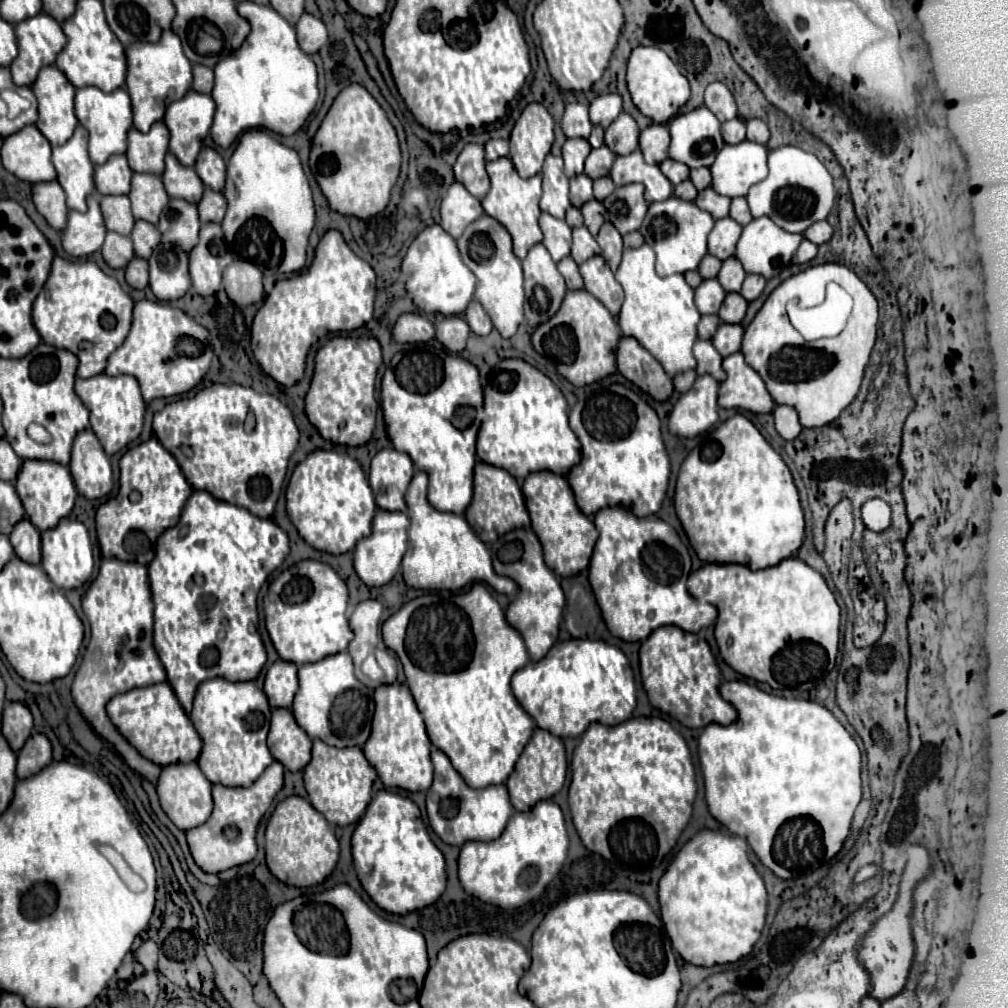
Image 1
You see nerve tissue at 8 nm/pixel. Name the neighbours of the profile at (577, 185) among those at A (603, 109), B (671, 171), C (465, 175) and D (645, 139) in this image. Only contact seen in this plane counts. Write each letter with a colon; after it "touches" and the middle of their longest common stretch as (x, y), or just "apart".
A: apart
B: apart
C: apart
D: apart

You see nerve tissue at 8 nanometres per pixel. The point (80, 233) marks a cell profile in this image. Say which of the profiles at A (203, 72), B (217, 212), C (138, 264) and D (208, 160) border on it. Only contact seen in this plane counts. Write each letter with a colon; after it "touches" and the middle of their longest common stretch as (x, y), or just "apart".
A: apart
B: apart
C: apart
D: apart

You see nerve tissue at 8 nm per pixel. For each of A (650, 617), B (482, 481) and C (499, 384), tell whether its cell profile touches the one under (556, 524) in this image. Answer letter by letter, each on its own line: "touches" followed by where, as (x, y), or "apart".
A: touches (594, 544)
B: touches (524, 504)
C: touches (544, 469)

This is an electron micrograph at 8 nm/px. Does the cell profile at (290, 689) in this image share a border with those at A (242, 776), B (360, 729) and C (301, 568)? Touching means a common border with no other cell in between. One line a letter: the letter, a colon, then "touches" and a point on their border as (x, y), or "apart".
A: touches (266, 699)
B: touches (298, 687)
C: touches (289, 661)

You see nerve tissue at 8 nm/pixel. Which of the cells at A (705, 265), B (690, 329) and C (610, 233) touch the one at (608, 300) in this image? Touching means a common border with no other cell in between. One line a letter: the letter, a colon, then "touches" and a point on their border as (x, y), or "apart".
A: apart
B: touches (622, 289)
C: touches (606, 263)

